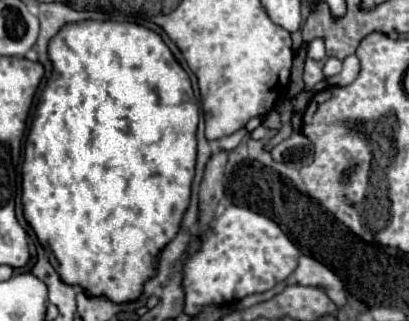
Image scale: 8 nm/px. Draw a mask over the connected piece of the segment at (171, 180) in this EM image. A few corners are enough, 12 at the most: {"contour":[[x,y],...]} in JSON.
{"contour":[[64,24],[22,166],[64,282],[132,302],[198,104],[160,34]]}

